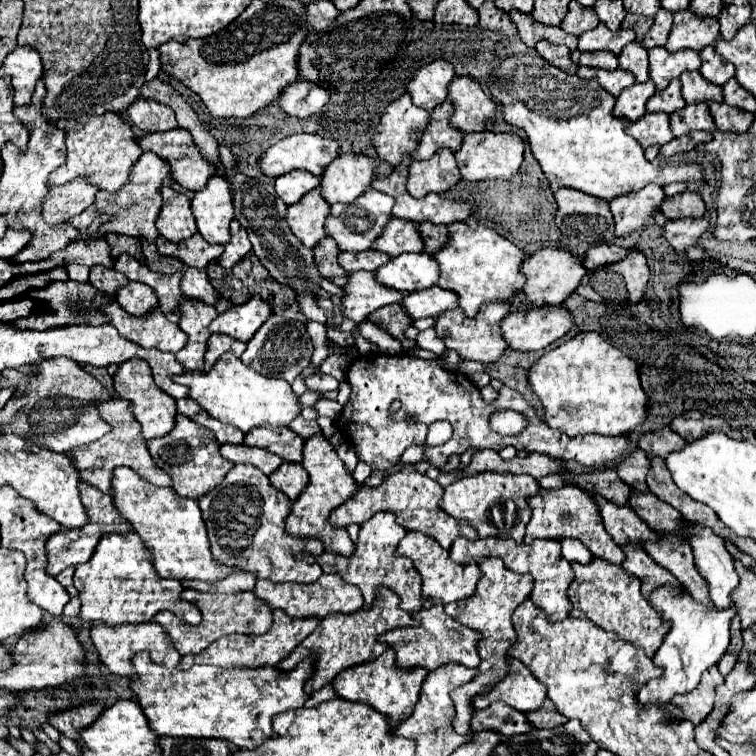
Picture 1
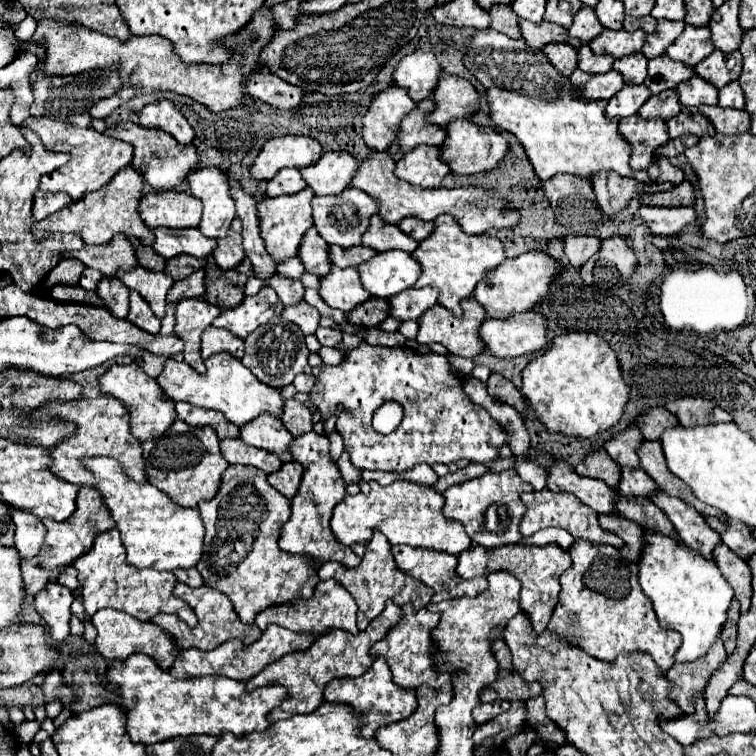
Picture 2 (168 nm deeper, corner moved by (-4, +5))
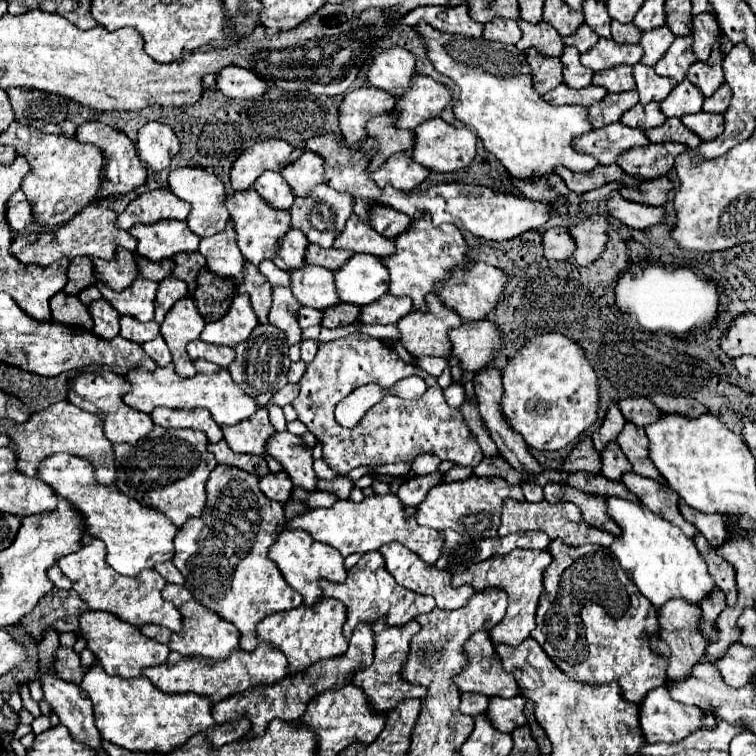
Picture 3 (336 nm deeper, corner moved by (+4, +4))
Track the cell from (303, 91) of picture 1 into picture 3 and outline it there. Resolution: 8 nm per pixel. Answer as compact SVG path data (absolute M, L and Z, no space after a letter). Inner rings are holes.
M226 66L216 76L216 88L228 98L260 98L268 84L240 66Z

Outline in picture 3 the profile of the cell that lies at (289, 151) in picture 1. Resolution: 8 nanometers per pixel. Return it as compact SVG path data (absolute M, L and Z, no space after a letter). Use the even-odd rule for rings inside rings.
M262 140L244 150L230 168L230 184L236 192L248 190L262 172L278 172L286 164L294 162L302 154L300 148L284 140Z

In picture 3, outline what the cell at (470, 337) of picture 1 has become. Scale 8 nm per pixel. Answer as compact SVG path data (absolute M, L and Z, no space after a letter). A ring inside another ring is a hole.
M428 294L426 298L428 312L412 310L404 316L396 326L400 330L400 342L404 348L420 358L420 356L448 356L448 336L446 332L454 326L460 326L462 320L458 314L452 314L444 304Z

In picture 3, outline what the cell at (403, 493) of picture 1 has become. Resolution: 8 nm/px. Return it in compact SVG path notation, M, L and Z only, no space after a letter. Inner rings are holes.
M386 494L386 496L368 496L364 502L354 504L350 500L338 500L330 508L316 508L308 510L298 518L292 518L286 528L290 530L306 530L314 540L330 544L336 548L344 558L358 552L366 554L372 550L378 550L384 544L390 542L400 542L406 546L410 552L418 554L426 564L434 564L436 558L440 556L440 532L430 530L424 526L418 526L416 518L404 520L404 510L402 502L398 500L396 494Z

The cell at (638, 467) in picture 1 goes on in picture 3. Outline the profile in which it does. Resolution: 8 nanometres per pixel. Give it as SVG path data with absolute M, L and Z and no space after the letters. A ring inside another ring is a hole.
M610 404L608 410L606 410L606 416L604 416L604 422L602 426L592 434L592 440L594 440L594 446L596 450L604 450L604 446L616 438L616 434L620 434L620 430L624 428L624 416L620 414L620 408L616 404Z

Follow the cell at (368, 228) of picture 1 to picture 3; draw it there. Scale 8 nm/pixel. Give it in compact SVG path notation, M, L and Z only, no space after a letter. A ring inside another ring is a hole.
M318 184L312 188L308 196L294 198L294 204L288 212L292 216L292 228L300 228L308 238L308 242L318 244L320 248L330 248L334 238L340 234L340 230L344 230L346 220L352 214L352 196L344 192L336 192L326 184Z

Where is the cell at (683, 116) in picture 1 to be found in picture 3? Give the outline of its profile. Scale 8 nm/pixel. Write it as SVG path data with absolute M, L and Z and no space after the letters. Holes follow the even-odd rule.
M666 118L666 122L662 126L650 128L644 134L650 142L682 142L688 148L696 148L702 142L696 134L688 132L686 126L678 118Z

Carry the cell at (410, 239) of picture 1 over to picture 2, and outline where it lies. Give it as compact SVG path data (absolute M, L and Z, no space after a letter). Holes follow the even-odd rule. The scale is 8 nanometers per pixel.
M380 215L372 217L372 225L366 229L362 237L362 245L368 245L376 251L388 251L388 249L402 249L402 251L414 251L418 243L402 233L398 225L386 223Z

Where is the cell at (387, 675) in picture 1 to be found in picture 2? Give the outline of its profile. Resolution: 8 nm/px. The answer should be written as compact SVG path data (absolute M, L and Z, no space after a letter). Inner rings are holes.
M378 657L372 663L372 667L360 677L354 677L354 679L336 677L336 679L332 679L324 689L324 699L330 703L334 703L334 701L336 703L348 703L356 711L360 711L364 715L364 725L362 725L364 737L372 737L374 731L378 731L380 727L408 719L416 711L416 705L418 705L414 689L402 689L392 681L392 673L390 673L384 657Z

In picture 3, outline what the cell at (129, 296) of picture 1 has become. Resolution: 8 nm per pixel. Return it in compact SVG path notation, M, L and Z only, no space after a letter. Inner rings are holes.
M120 318L120 336L130 342L136 342L136 344L150 342L158 336L158 332L160 332L160 324L156 324L154 320L148 324L142 324L142 322L136 322L134 318Z

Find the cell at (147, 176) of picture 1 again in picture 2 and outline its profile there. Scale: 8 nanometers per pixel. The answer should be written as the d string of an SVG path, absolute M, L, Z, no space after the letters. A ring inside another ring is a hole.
M128 165L120 169L120 173L116 173L116 177L104 189L98 189L96 193L86 193L84 199L60 209L48 219L38 221L32 229L34 237L44 239L46 233L50 231L78 231L86 243L102 245L102 243L108 243L116 233L124 233L126 237L138 237L144 245L152 245L154 233L146 227L146 223L140 219L140 213L138 213L142 187L144 187L144 179L140 169Z

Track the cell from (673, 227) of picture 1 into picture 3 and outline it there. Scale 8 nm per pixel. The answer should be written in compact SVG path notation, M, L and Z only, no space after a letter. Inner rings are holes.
M614 194L606 202L608 214L616 220L620 220L624 226L632 230L644 230L648 226L654 226L664 220L664 210L662 208L652 208L652 206L636 206L634 202L628 202L620 194Z

